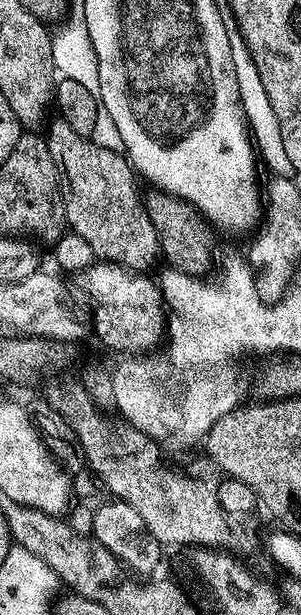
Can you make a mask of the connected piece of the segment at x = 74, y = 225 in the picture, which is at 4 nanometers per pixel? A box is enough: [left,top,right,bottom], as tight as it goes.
[45,121,160,273]

